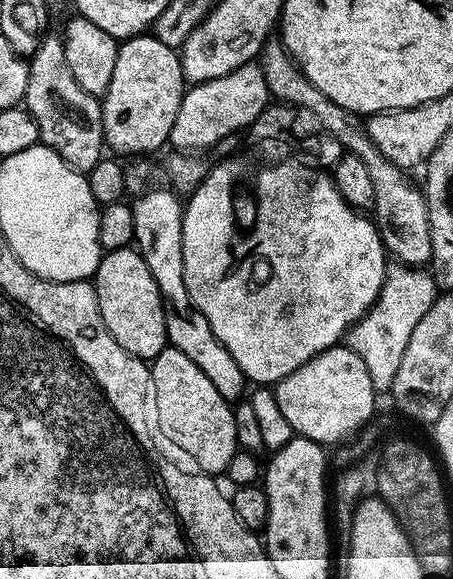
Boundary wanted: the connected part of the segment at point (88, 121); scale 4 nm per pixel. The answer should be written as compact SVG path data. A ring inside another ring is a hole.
M46 34L39 49L31 56L23 106L37 122L40 142L54 150L75 170L87 173L103 158L106 146L105 130L101 124L101 99L87 93L79 81L75 81L71 65L67 65L64 38L53 34Z

